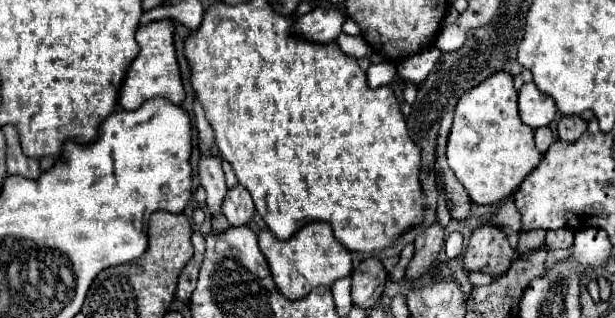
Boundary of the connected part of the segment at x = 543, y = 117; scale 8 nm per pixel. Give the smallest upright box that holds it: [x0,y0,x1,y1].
[519,83,557,129]

